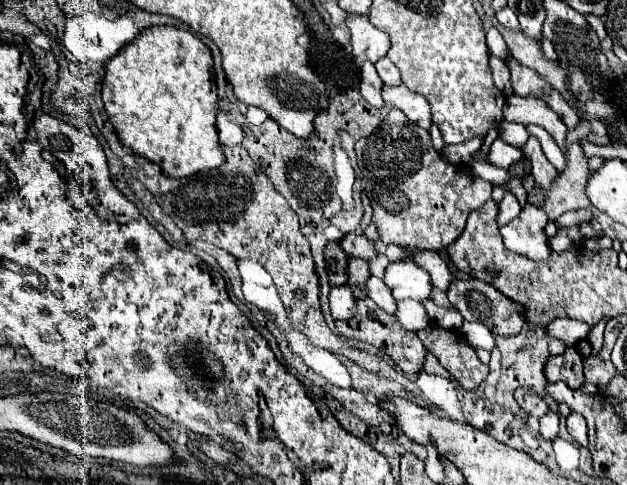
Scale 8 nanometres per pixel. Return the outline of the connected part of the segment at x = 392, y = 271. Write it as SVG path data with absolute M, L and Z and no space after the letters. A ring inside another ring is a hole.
M394 261L388 265L384 283L392 289L392 295L402 299L416 299L424 301L430 299L432 293L432 281L422 267L414 265L414 261Z

